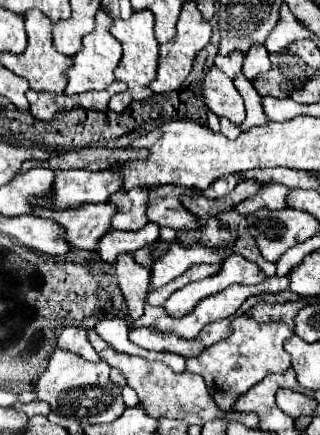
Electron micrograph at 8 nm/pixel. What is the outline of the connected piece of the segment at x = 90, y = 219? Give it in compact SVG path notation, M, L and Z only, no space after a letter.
M98 203L68 207L62 211L38 207L32 215L46 217L52 219L56 225L62 225L62 229L66 229L66 243L72 249L96 249L100 237L110 231L110 217L114 213L114 205Z

